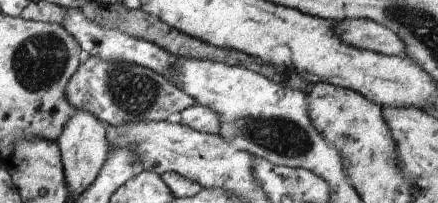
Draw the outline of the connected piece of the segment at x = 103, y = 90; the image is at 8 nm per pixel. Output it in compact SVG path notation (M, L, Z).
M91 56L80 63L66 85L65 93L70 104L77 109L115 127L137 120L166 121L173 112L181 112L196 104L189 94L148 67L128 61L107 61L99 56Z

